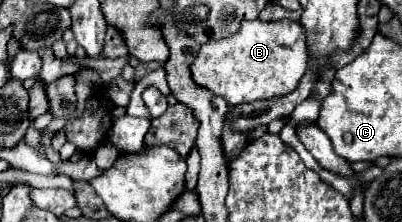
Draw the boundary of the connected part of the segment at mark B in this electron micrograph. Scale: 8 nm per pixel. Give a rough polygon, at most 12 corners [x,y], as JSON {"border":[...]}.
{"border":[[243,22],[211,40],[193,80],[231,106],[293,92],[299,22]]}

